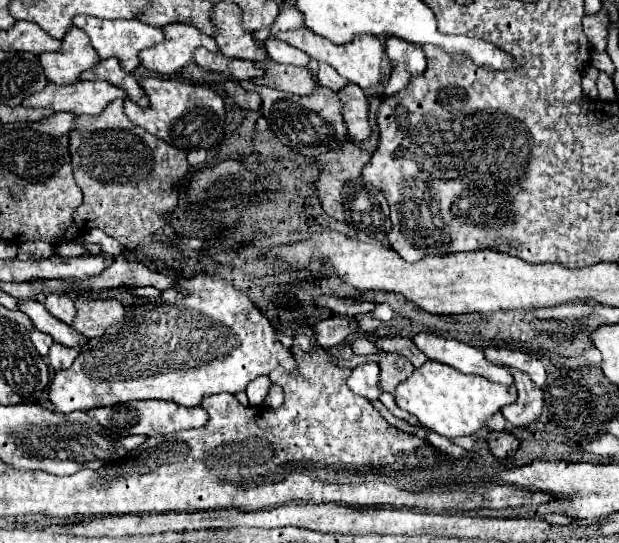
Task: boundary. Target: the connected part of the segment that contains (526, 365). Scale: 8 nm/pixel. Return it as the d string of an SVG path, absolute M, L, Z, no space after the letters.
M486 347L484 355L486 355L488 361L494 361L494 363L500 363L500 365L506 365L506 367L512 367L512 369L518 369L518 371L526 373L532 379L532 383L538 385L538 387L542 387L546 383L544 365L536 357L532 357L528 353Z

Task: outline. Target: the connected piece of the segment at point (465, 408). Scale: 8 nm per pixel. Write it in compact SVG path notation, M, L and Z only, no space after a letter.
M428 361L396 387L394 397L400 409L418 417L422 427L432 429L446 439L456 439L484 429L488 419L492 419L504 405L516 401L516 389L490 383L478 375L464 375L438 361Z

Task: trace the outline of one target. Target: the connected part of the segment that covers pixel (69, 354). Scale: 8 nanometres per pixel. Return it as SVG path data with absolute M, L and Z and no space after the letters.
M54 343L52 349L48 351L48 365L54 369L54 371L60 371L60 369L68 369L72 365L72 361L76 359L80 349L68 349L64 345L58 345Z

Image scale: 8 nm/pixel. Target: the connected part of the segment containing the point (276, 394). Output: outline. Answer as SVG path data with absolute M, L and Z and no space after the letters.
M272 385L272 387L270 387L270 393L268 393L266 401L264 401L264 405L266 405L266 407L270 407L270 409L276 409L276 407L280 407L280 405L282 405L282 401L284 401L282 389L280 389L278 385Z

